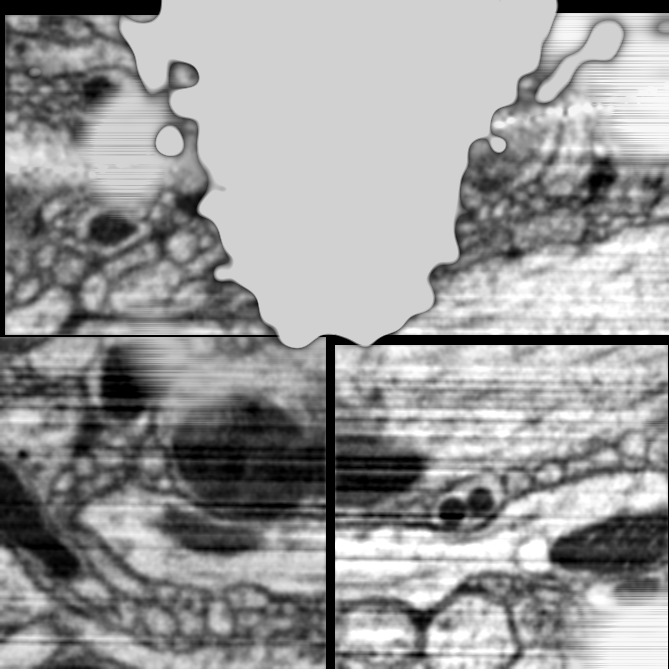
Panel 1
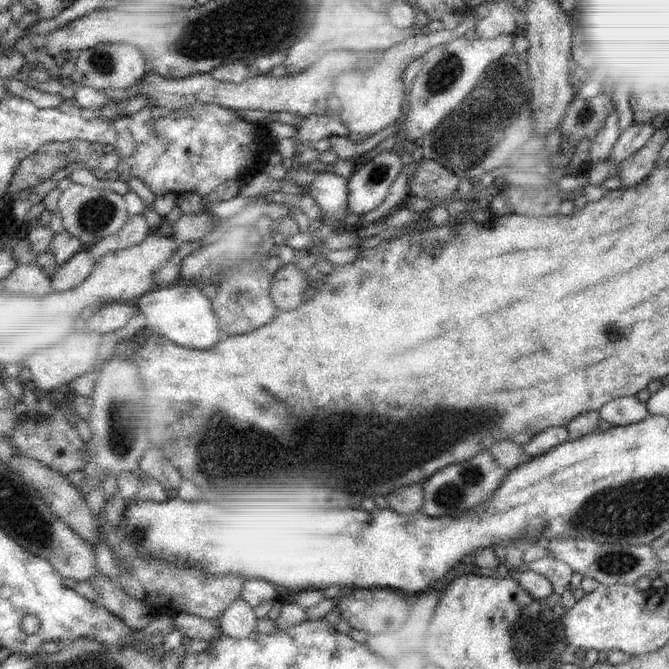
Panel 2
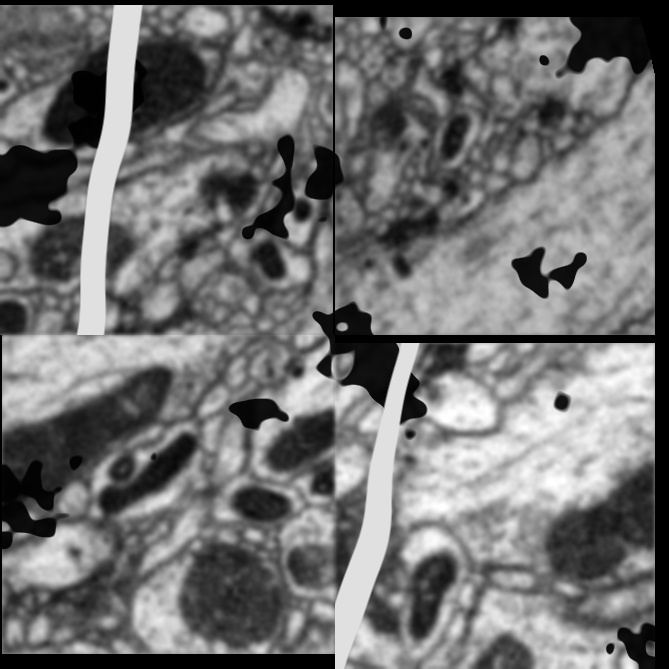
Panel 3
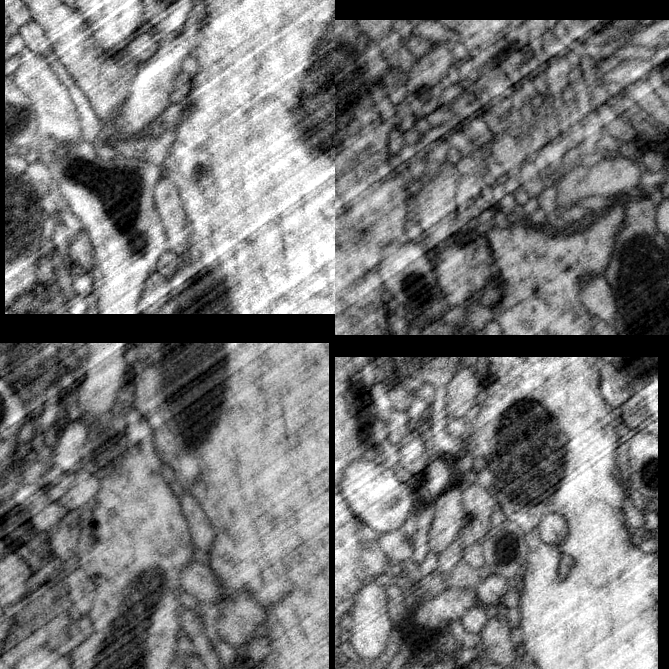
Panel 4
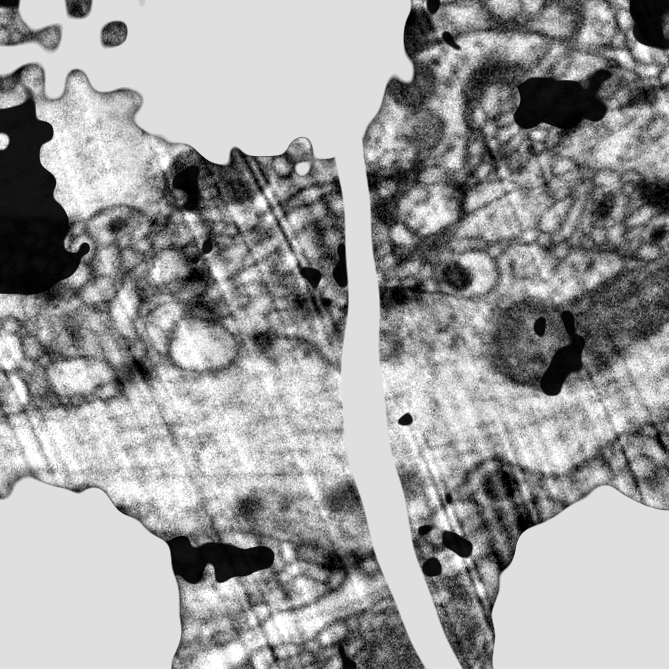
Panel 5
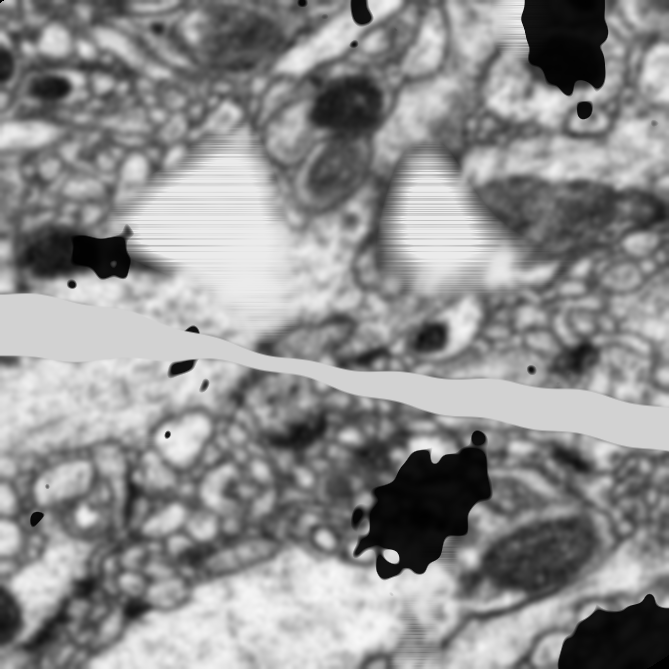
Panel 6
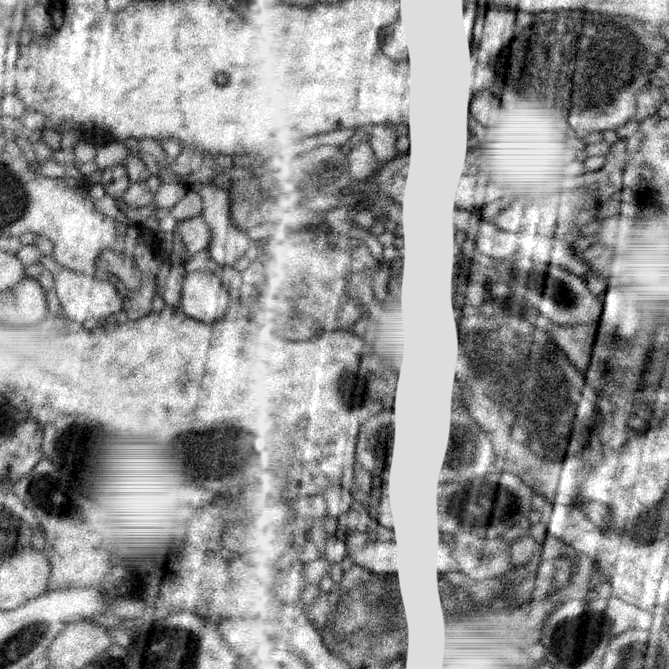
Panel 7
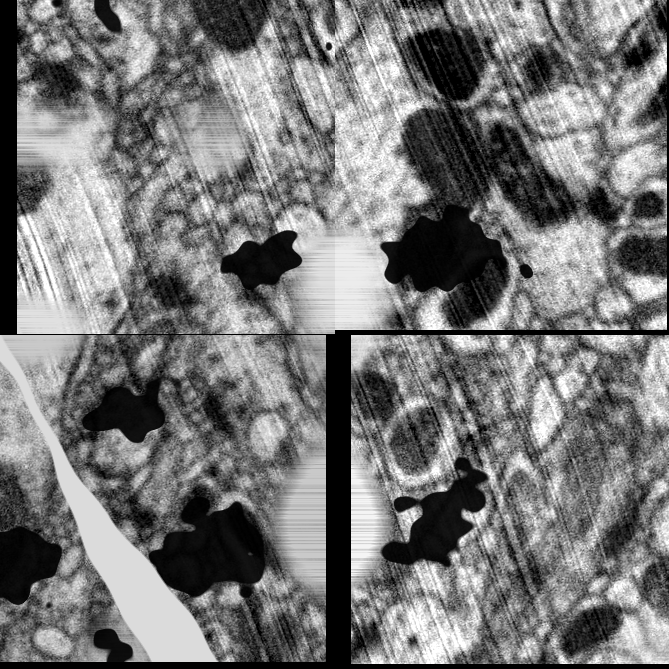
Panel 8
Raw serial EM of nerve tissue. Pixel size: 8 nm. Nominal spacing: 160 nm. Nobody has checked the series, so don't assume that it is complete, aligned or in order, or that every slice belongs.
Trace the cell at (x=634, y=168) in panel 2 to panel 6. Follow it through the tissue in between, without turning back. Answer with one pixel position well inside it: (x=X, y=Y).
(x=639, y=243)

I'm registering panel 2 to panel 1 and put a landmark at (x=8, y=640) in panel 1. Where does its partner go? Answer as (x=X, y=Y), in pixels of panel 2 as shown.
(x=17, y=641)

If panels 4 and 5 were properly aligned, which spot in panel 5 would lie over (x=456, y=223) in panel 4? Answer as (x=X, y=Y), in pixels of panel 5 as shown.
(x=477, y=202)

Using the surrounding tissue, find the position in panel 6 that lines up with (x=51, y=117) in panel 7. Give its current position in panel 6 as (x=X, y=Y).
(x=95, y=653)

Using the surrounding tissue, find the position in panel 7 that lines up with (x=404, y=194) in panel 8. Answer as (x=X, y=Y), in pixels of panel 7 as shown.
(x=149, y=425)

